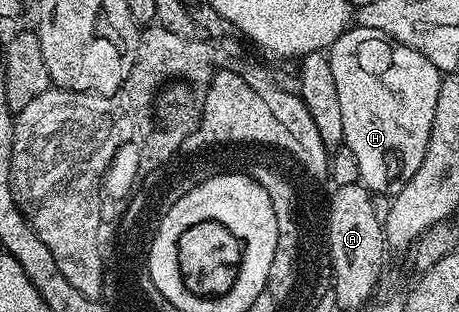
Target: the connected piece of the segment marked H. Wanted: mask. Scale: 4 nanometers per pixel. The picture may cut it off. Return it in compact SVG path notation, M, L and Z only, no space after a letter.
M356 24L349 28L327 51L330 69L334 72L334 85L338 88L338 105L342 108L342 132L344 145L354 152L358 160L360 182L372 194L395 196L410 184L410 176L422 168L422 156L426 156L426 144L430 144L430 128L434 124L434 108L438 104L438 88L442 72L406 44L378 32L378 28L366 28Z

